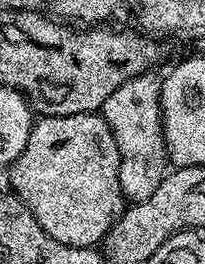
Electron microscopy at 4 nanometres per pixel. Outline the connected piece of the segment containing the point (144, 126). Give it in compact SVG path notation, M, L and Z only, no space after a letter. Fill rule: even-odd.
M154 72L132 76L108 100L104 100L101 115L112 128L118 151L122 157L120 164L120 188L127 203L143 202L160 188L168 173L166 141L162 127L162 78Z

